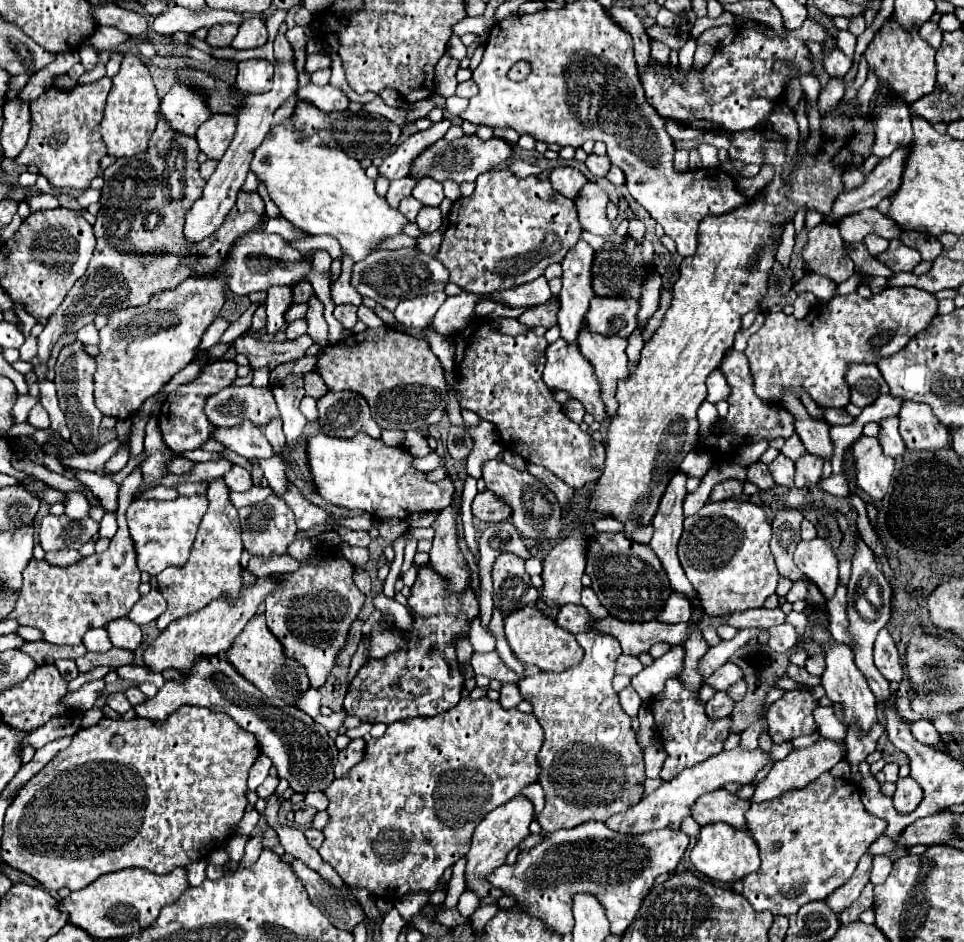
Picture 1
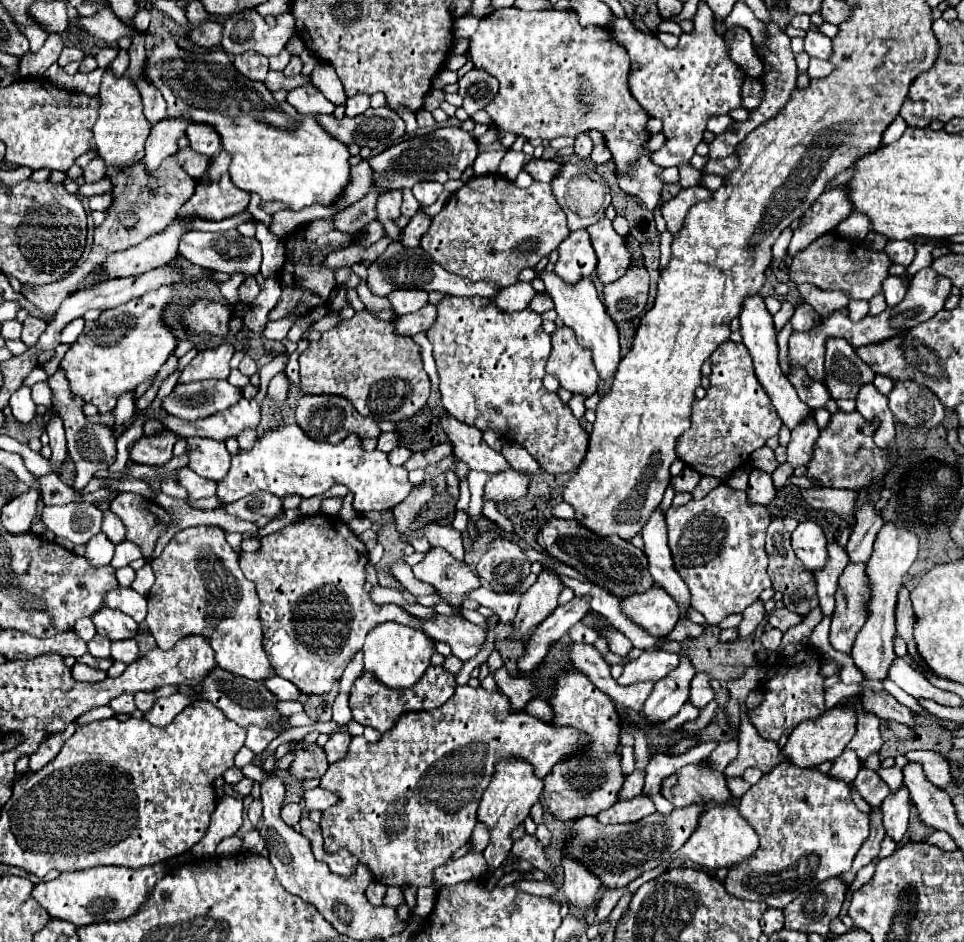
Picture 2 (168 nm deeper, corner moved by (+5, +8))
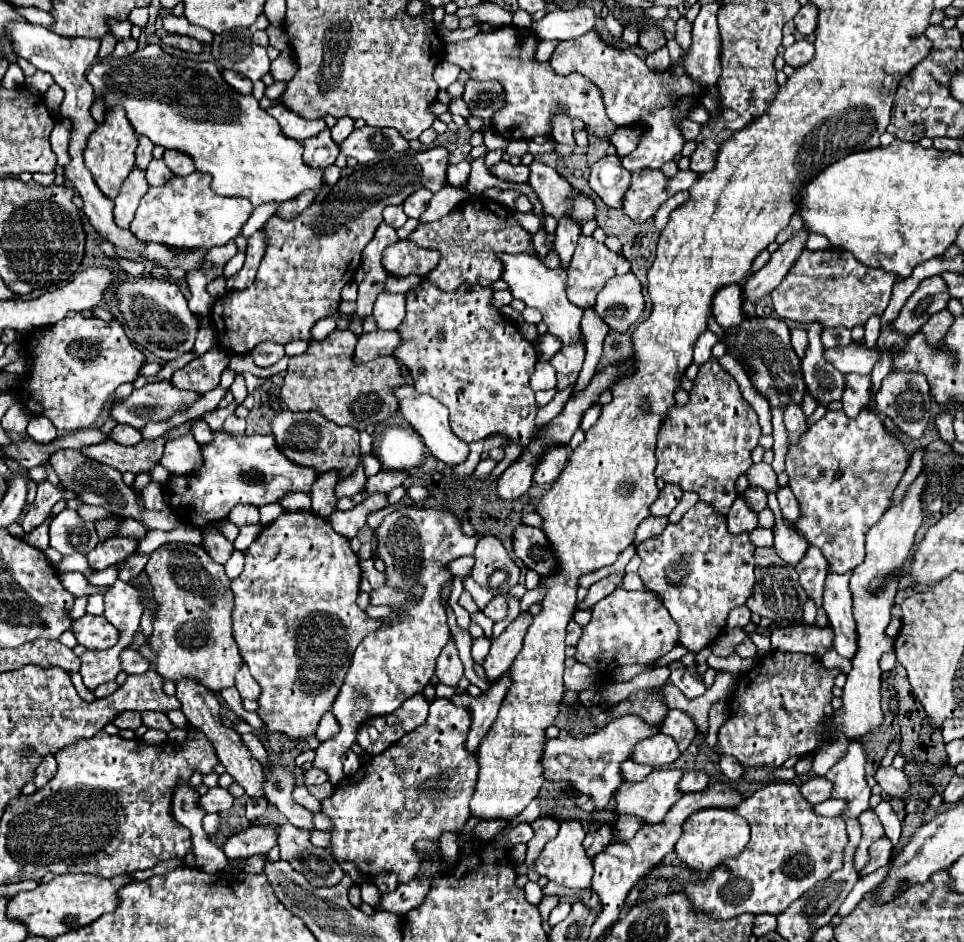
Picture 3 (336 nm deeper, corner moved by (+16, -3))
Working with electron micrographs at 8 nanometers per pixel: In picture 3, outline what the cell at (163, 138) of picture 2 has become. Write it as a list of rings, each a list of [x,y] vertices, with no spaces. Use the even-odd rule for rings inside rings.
[[[134,167],[130,171],[130,175],[126,177],[118,197],[114,199],[116,207],[114,207],[114,221],[120,227],[128,227],[132,223],[134,211],[138,209],[140,197],[146,193],[148,189],[148,181],[146,181],[146,171],[140,167]]]

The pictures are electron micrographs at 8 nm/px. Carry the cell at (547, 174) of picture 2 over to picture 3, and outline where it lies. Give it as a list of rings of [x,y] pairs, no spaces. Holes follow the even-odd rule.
[[[500,161],[498,165],[494,165],[490,173],[500,177],[502,181],[510,181],[510,183],[528,183],[528,177],[530,177],[530,169],[526,165],[522,165],[522,163],[512,165],[506,161]]]

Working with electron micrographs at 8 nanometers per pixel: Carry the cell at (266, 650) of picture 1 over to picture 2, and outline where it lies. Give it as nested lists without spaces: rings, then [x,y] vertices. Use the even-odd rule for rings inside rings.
[[[197,526],[181,530],[151,566],[157,580],[149,594],[145,622],[161,650],[171,650],[185,634],[199,634],[209,638],[219,668],[251,680],[275,676],[263,650],[255,584],[243,576],[239,554],[227,544],[223,528]]]

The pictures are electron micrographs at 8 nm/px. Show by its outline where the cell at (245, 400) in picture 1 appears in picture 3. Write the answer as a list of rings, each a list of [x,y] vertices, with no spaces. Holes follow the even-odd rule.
[[[158,381],[134,389],[126,401],[114,403],[112,419],[142,429],[150,421],[170,421],[178,411],[186,411],[200,397],[200,393],[176,389],[170,381]]]

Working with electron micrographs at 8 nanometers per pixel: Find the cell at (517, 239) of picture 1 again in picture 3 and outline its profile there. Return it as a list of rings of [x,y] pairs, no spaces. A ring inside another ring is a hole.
[[[482,195],[468,197],[438,221],[420,223],[416,231],[410,233],[410,239],[418,247],[434,249],[440,253],[440,263],[426,275],[426,281],[446,293],[460,289],[460,285],[464,283],[492,287],[494,281],[502,279],[504,271],[500,253],[536,255],[532,235],[520,225],[514,213],[508,207],[494,203]]]

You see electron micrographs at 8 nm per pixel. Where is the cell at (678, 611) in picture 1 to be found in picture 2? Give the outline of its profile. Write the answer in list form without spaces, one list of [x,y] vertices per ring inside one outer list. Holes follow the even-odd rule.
[[[651,586],[651,590],[643,594],[621,600],[621,612],[655,638],[667,636],[679,622],[679,606],[659,586]]]

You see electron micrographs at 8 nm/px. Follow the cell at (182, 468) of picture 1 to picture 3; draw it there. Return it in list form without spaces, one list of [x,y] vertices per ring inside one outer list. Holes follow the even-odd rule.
[[[194,419],[186,421],[184,425],[168,431],[164,437],[158,437],[158,439],[152,439],[152,441],[140,441],[138,445],[134,447],[126,447],[126,445],[118,445],[116,441],[108,439],[104,443],[98,443],[98,445],[92,445],[92,447],[84,447],[82,453],[86,457],[92,457],[108,467],[114,467],[118,471],[130,471],[134,475],[142,473],[142,471],[150,471],[162,457],[164,453],[164,445],[168,439],[176,437],[176,435],[184,435],[184,433],[190,433],[192,431],[192,423]]]

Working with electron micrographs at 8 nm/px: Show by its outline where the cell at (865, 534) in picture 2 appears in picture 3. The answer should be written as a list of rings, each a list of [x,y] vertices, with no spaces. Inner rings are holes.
[[[852,571],[828,573],[824,583],[824,611],[834,631],[834,649],[850,659],[856,653],[856,623],[852,617],[852,595],[848,589]]]

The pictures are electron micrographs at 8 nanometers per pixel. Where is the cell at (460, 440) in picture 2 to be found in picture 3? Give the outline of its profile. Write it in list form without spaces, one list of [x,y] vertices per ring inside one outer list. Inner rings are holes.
[[[404,385],[404,387],[396,389],[396,397],[398,397],[398,403],[400,403],[400,413],[422,435],[426,447],[430,449],[430,453],[436,459],[444,461],[446,465],[460,465],[468,459],[468,453],[470,453],[468,443],[454,435],[454,431],[450,429],[450,423],[448,423],[448,409],[440,401],[426,397],[422,393],[416,393],[416,389],[412,385]]]

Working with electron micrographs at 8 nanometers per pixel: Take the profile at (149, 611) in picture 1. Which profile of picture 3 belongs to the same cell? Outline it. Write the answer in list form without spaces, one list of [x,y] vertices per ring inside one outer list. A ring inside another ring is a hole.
[[[90,595],[86,611],[90,615],[104,615],[104,595]]]

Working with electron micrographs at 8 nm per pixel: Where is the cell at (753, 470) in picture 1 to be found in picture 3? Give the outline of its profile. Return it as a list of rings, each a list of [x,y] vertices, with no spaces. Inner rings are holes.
[[[738,495],[728,511],[728,529],[732,533],[742,533],[742,531],[752,531],[756,527],[758,527],[758,513],[754,513],[746,503],[746,499]]]

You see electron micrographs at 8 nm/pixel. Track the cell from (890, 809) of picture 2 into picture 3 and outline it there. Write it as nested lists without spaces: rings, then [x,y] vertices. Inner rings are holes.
[[[884,835],[884,837],[880,837],[874,845],[872,845],[872,849],[870,849],[870,863],[860,871],[860,875],[866,875],[866,873],[872,873],[872,871],[876,871],[878,867],[882,867],[882,865],[886,865],[890,859],[892,859],[892,841]]]

